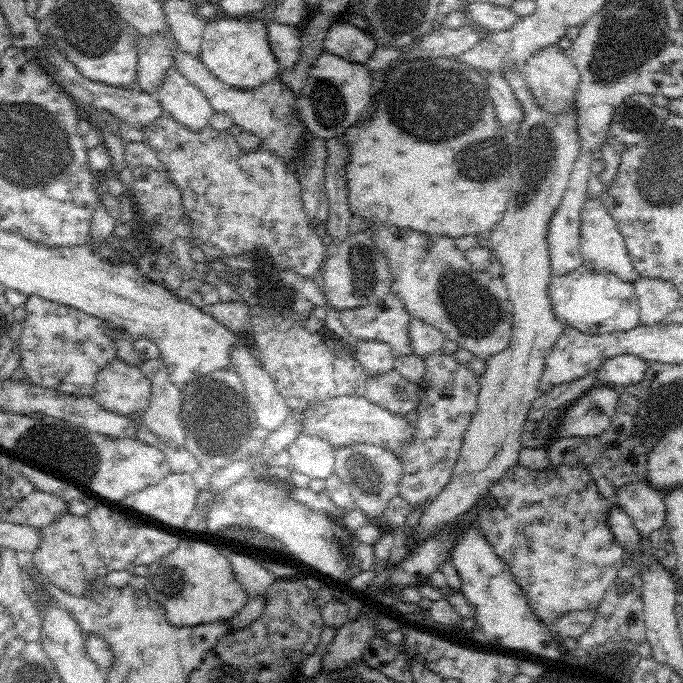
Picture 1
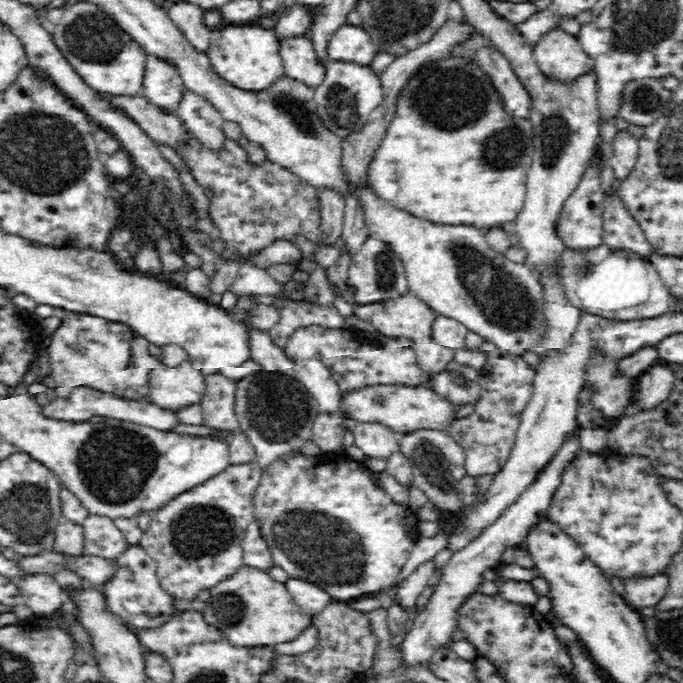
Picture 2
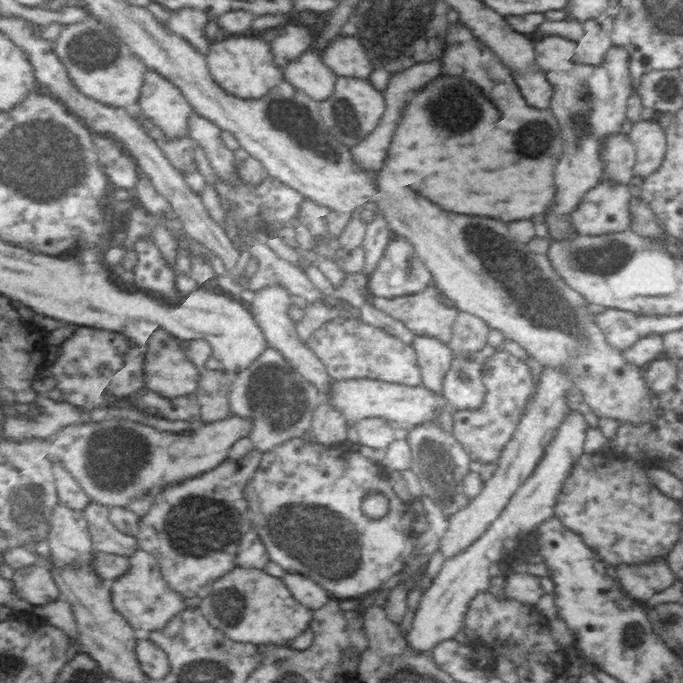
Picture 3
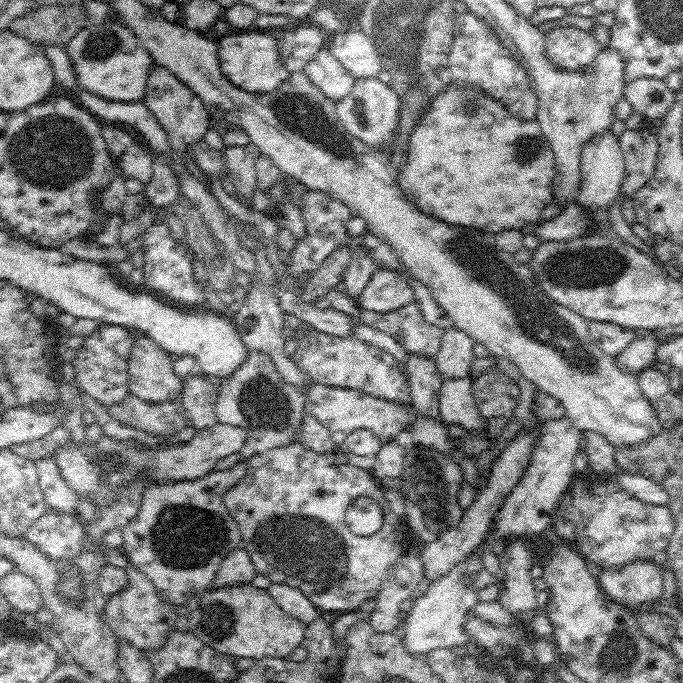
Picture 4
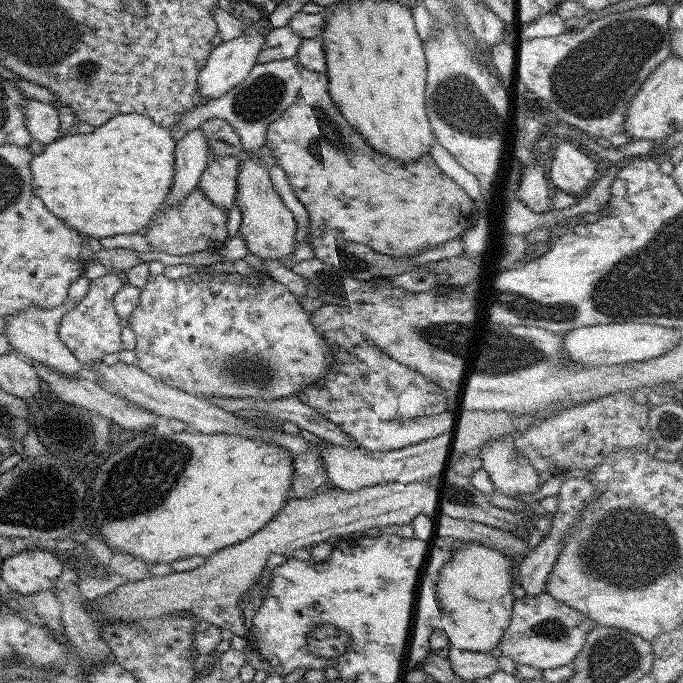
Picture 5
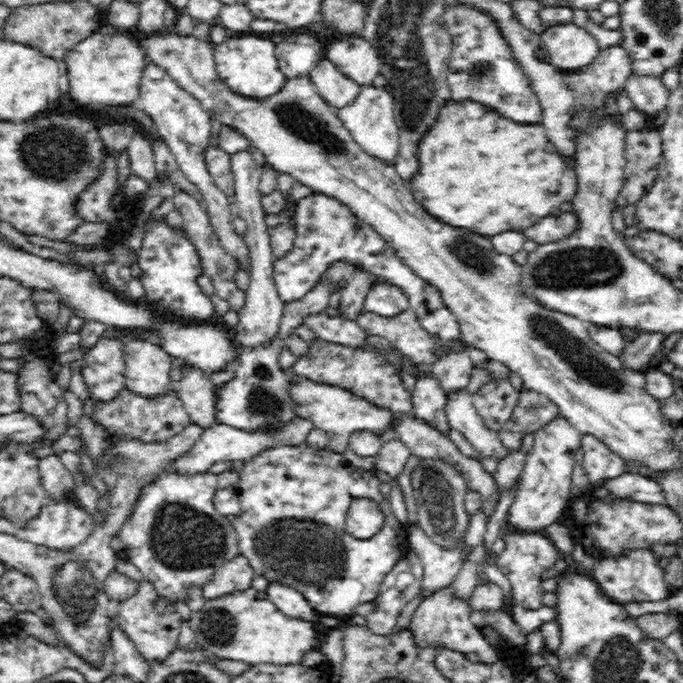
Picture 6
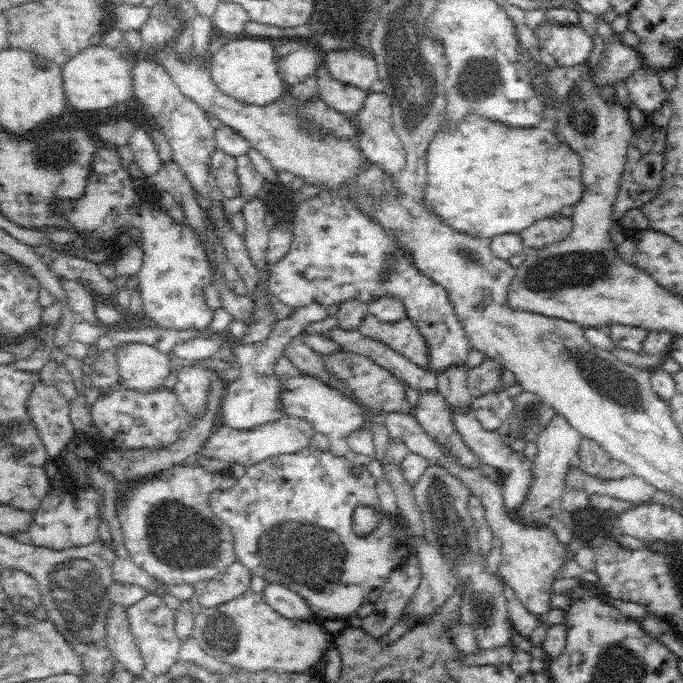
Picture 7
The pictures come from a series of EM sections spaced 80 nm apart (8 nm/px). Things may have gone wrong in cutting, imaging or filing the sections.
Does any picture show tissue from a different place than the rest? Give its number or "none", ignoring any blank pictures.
5

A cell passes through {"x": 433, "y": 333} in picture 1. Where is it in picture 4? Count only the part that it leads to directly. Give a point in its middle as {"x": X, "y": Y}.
{"x": 455, "y": 358}

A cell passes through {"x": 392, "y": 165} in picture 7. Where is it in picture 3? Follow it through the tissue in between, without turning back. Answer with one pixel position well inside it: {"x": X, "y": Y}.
{"x": 352, "y": 111}

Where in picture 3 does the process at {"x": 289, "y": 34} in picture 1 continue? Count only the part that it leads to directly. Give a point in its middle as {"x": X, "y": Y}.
{"x": 307, "y": 72}

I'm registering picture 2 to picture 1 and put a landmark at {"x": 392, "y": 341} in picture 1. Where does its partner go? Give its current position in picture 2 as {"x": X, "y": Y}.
{"x": 418, "y": 328}

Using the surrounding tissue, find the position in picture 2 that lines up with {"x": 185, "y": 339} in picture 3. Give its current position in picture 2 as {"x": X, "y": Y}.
{"x": 160, "y": 349}

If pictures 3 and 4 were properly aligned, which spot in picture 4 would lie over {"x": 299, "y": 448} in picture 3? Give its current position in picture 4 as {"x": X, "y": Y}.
{"x": 287, "y": 457}

